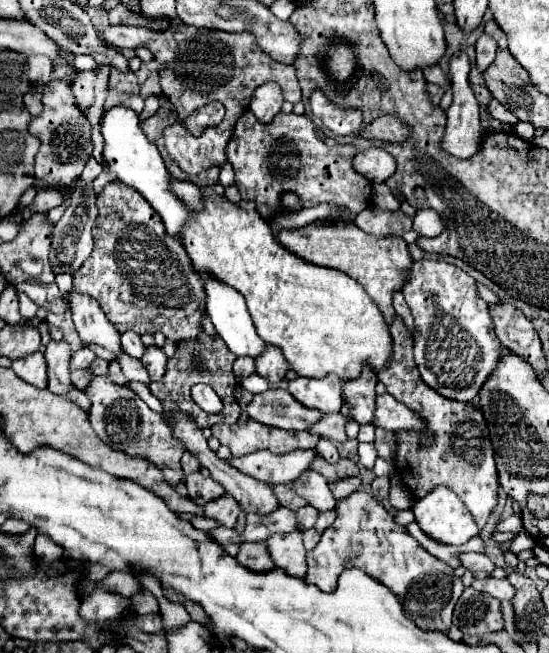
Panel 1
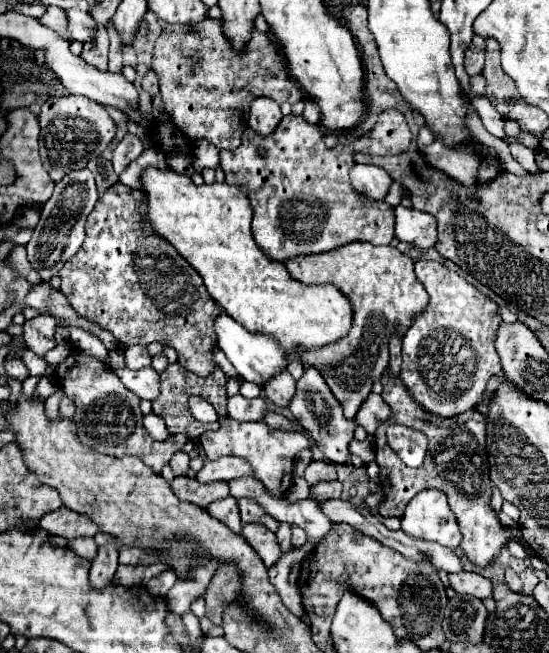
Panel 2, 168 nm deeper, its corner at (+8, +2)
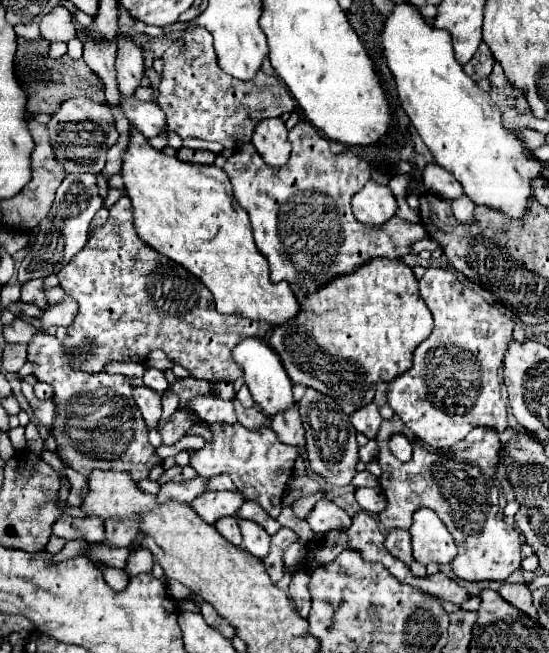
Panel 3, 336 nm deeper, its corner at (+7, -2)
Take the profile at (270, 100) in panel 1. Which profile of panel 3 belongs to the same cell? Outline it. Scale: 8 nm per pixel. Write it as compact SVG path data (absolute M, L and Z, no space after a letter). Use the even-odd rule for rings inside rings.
M267 119L255 127L251 143L271 167L281 167L291 155L291 143L287 139L287 129L281 119Z

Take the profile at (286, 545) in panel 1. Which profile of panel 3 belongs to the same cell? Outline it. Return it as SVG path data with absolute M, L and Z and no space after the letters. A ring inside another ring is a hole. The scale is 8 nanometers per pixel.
M239 519L239 529L241 529L241 535L243 535L245 549L253 557L263 559L269 553L269 547L271 547L271 537L265 533L265 529L261 525L257 525L255 521L247 521L247 519Z

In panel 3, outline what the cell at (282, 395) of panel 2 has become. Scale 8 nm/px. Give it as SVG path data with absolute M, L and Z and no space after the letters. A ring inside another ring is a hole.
M297 407L287 409L287 413L279 413L275 421L271 421L271 429L277 433L279 441L285 445L293 445L303 453L305 449L305 431L303 431L303 421L299 417Z

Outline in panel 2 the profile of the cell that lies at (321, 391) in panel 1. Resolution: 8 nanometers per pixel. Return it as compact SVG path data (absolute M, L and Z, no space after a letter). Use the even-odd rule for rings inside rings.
M308 367L306 373L300 377L300 381L296 383L296 393L288 407L290 407L292 415L296 417L296 421L304 427L304 431L308 431L308 435L318 443L326 461L332 461L332 463L348 461L348 457L350 457L348 443L352 441L356 423L346 421L346 417L342 417L342 407L338 405L336 397L332 395L330 387L326 385L326 381L322 379L322 373L316 367Z

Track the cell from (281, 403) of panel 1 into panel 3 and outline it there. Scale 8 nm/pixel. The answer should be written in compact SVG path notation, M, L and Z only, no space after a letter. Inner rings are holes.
M193 397L185 403L185 407L195 413L205 423L235 423L235 409L231 401L223 401L219 397Z

